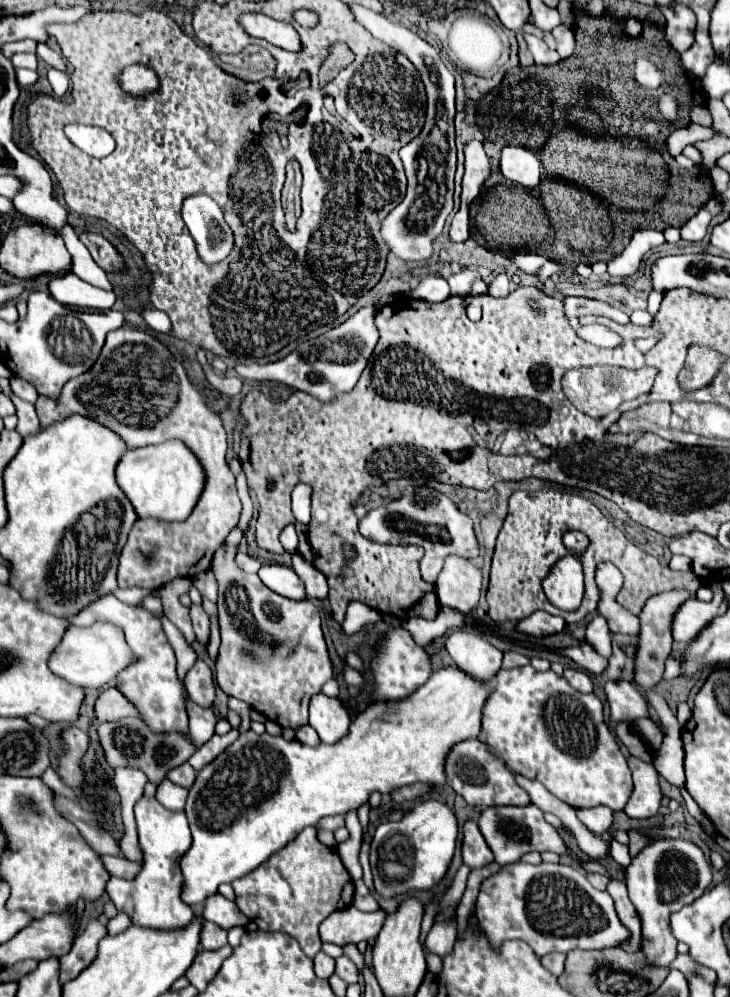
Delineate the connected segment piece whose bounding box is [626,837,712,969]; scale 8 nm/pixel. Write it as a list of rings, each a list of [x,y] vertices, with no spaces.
[[[660,839],[644,847],[638,857],[632,859],[626,871],[626,885],[630,901],[634,903],[642,921],[642,951],[646,963],[668,969],[676,955],[676,941],[670,933],[668,915],[686,903],[698,899],[712,881],[712,867],[706,861],[700,847],[682,839]]]

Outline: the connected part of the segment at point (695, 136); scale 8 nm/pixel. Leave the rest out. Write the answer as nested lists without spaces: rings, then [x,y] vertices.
[[[690,123],[688,127],[676,129],[676,131],[672,131],[672,133],[668,135],[668,139],[666,139],[666,149],[668,149],[668,153],[670,153],[672,157],[676,157],[676,155],[682,153],[682,149],[684,149],[686,145],[692,145],[692,143],[696,143],[696,141],[710,139],[710,137],[714,137],[714,131],[712,131],[710,127],[702,127],[702,125]]]

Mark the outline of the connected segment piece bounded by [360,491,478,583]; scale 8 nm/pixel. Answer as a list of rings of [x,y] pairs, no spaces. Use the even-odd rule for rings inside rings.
[[[404,491],[400,499],[372,509],[366,517],[360,519],[360,533],[376,543],[384,545],[422,545],[426,555],[422,559],[420,571],[422,577],[430,583],[436,583],[438,571],[446,555],[462,555],[472,559],[478,555],[478,541],[474,537],[472,521],[444,495],[434,495],[432,499],[420,499],[420,495]]]

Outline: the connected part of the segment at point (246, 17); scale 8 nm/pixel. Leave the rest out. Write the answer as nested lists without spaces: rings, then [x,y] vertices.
[[[247,13],[239,17],[239,23],[250,33],[252,37],[266,39],[268,43],[288,49],[288,51],[300,51],[300,37],[296,29],[284,21],[270,19],[261,13]]]

